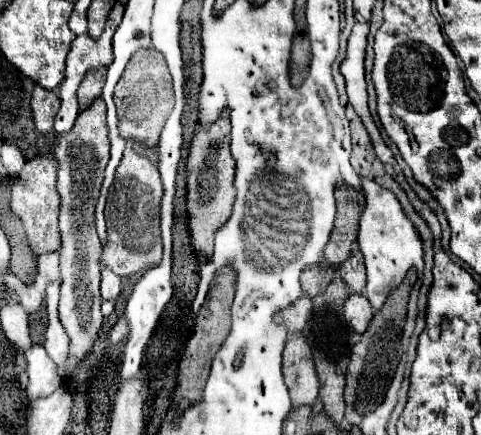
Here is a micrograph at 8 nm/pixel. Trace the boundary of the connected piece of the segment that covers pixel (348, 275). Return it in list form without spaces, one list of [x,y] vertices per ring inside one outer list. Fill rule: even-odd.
[[[354,247],[350,257],[344,263],[340,263],[338,271],[340,271],[340,277],[352,289],[352,293],[362,293],[364,291],[364,287],[366,287],[366,269],[364,269],[364,255],[360,253],[358,247]]]

